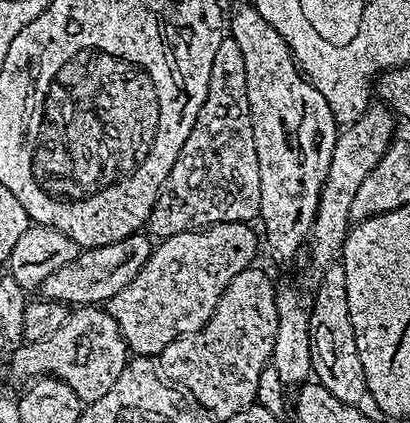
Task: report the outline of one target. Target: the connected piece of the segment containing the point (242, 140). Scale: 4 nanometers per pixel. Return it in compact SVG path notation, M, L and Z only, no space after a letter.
M226 37L215 55L215 65L211 69L211 81L207 89L205 104L201 116L193 126L193 132L181 158L177 160L176 174L181 174L181 192L173 203L173 212L169 219L177 231L205 229L210 225L249 225L260 216L262 207L261 173L257 156L257 134L253 132L253 113L249 107L249 73L243 49L231 37Z

